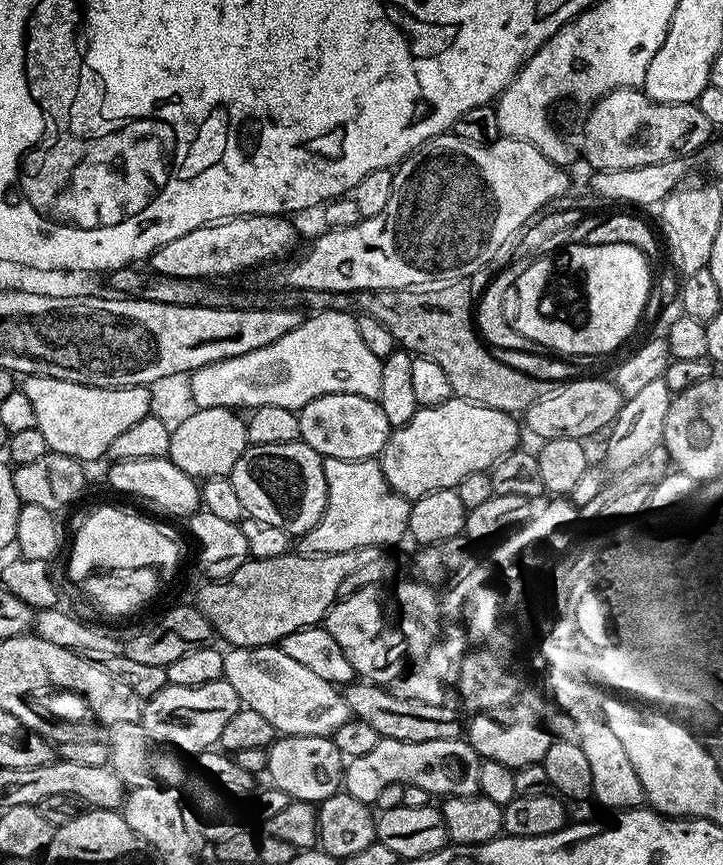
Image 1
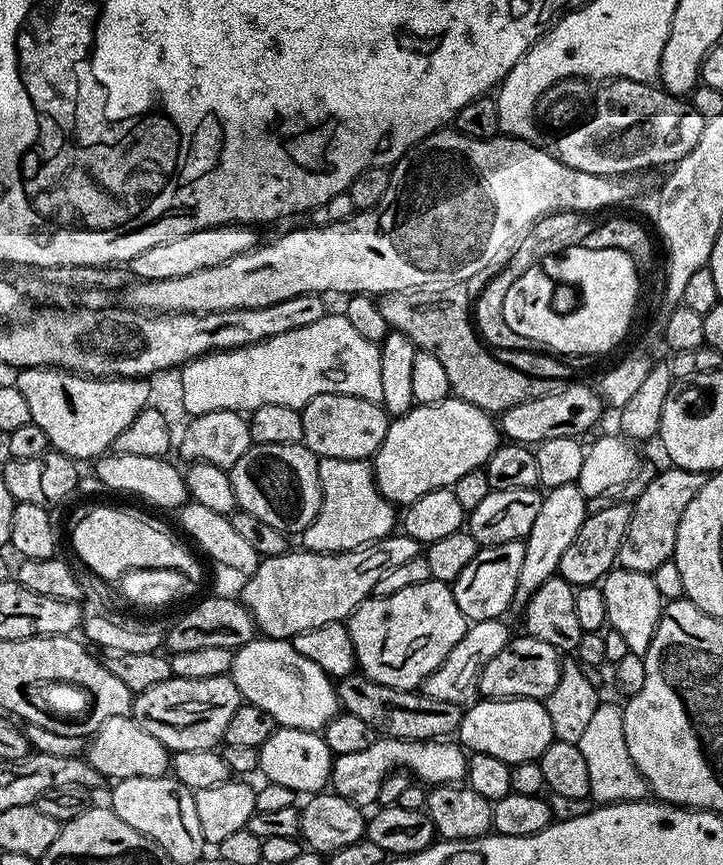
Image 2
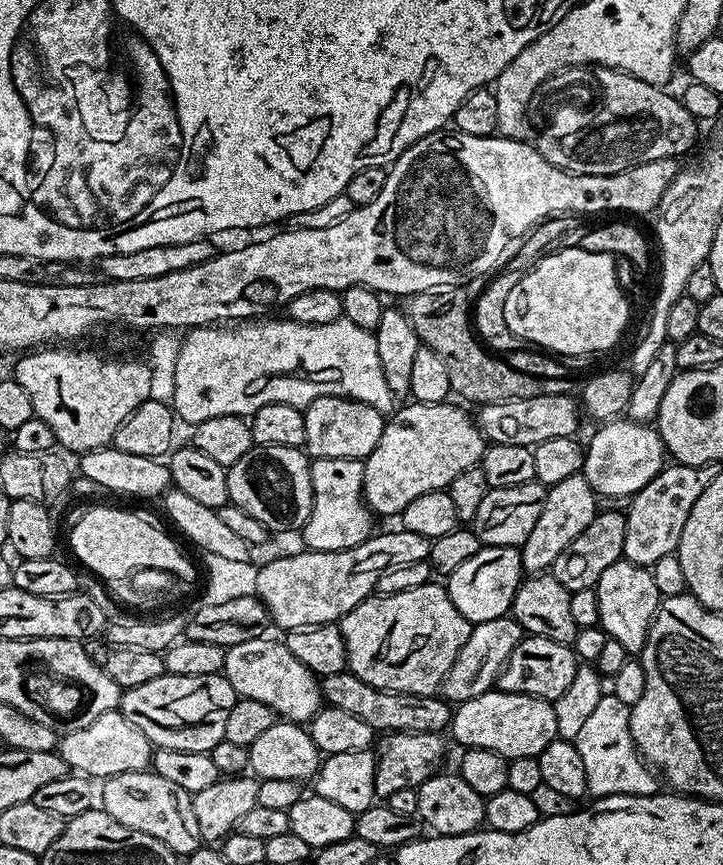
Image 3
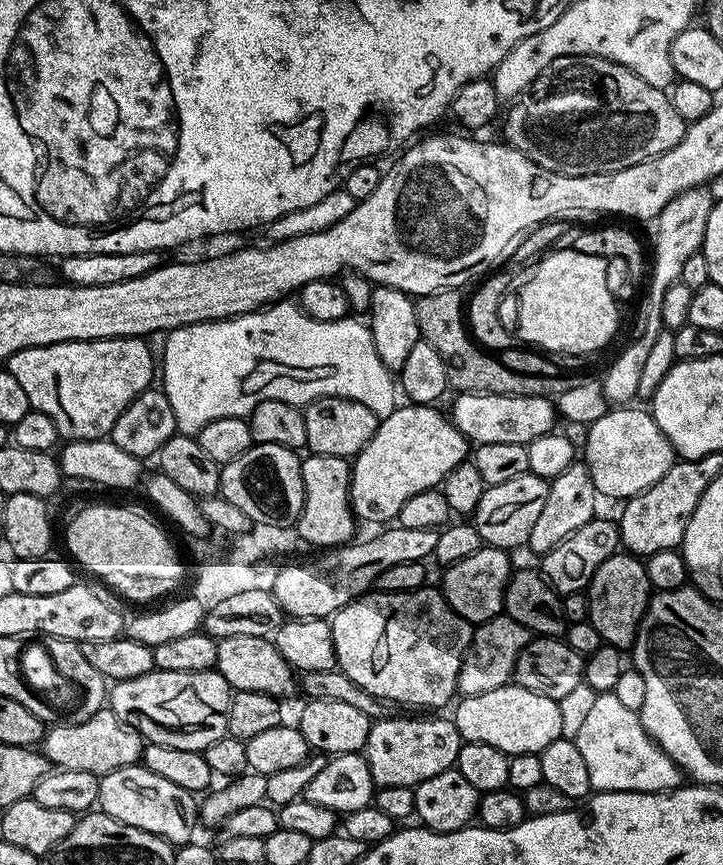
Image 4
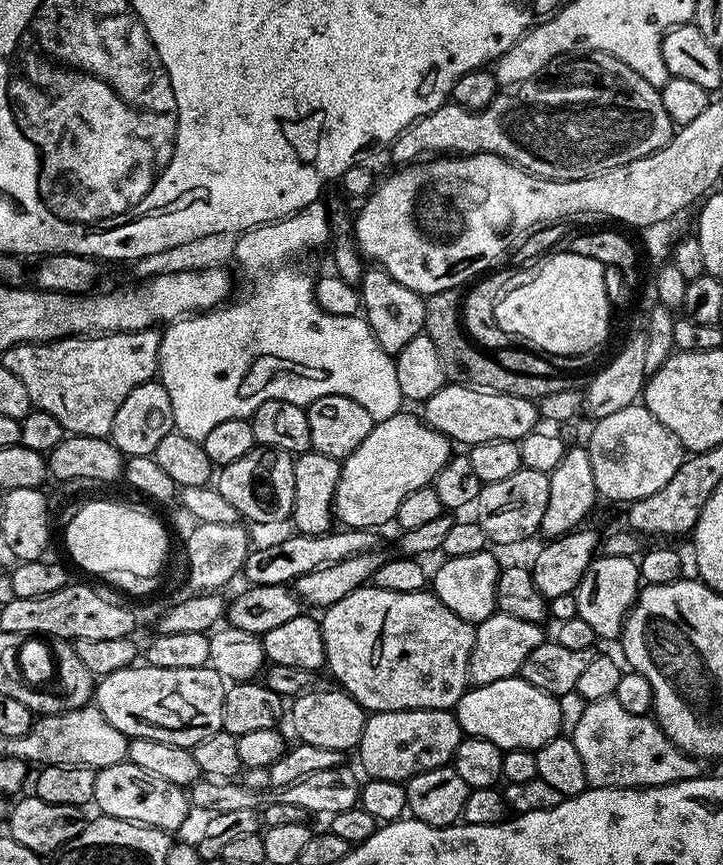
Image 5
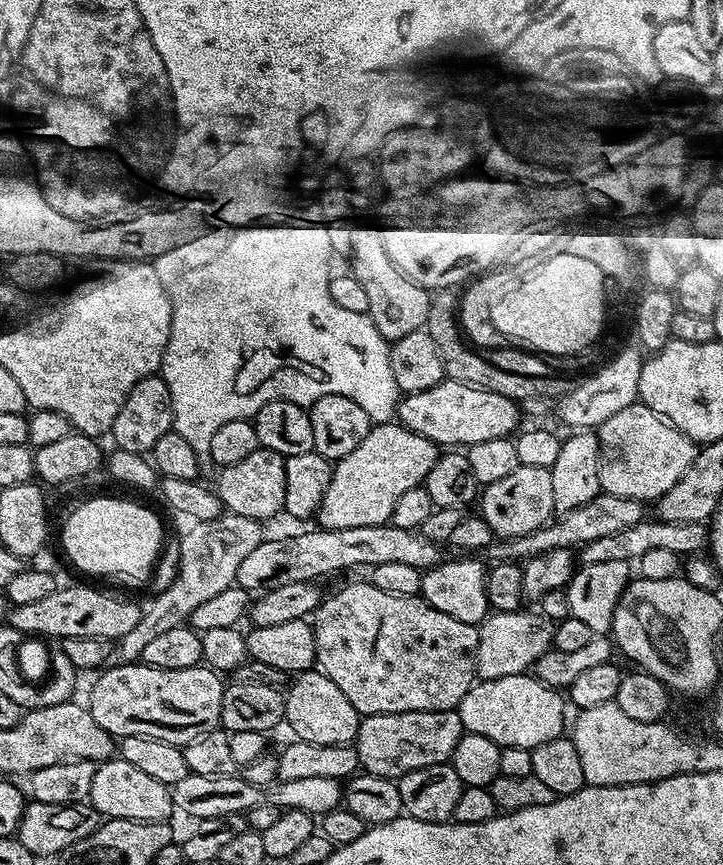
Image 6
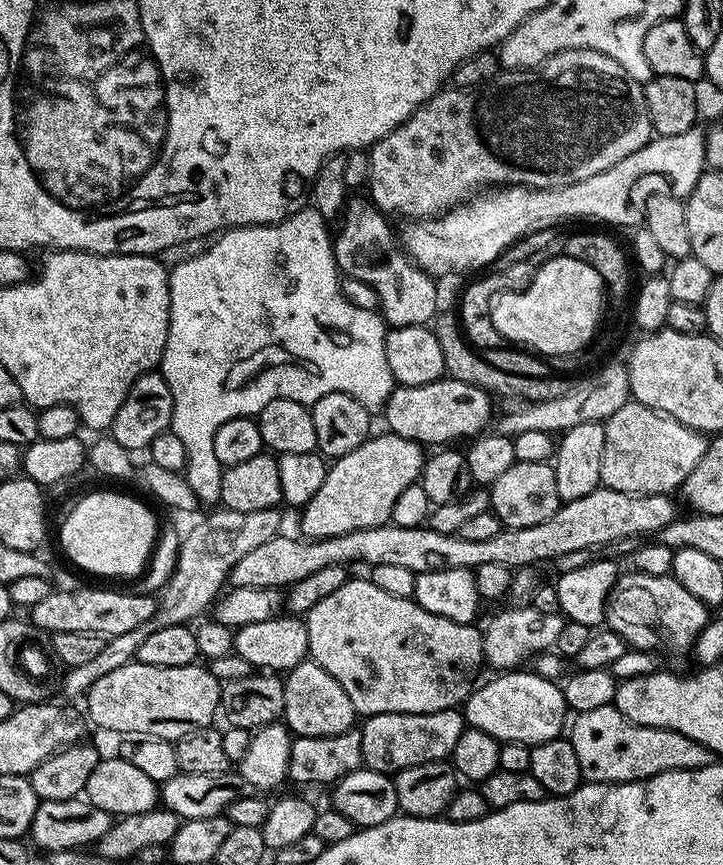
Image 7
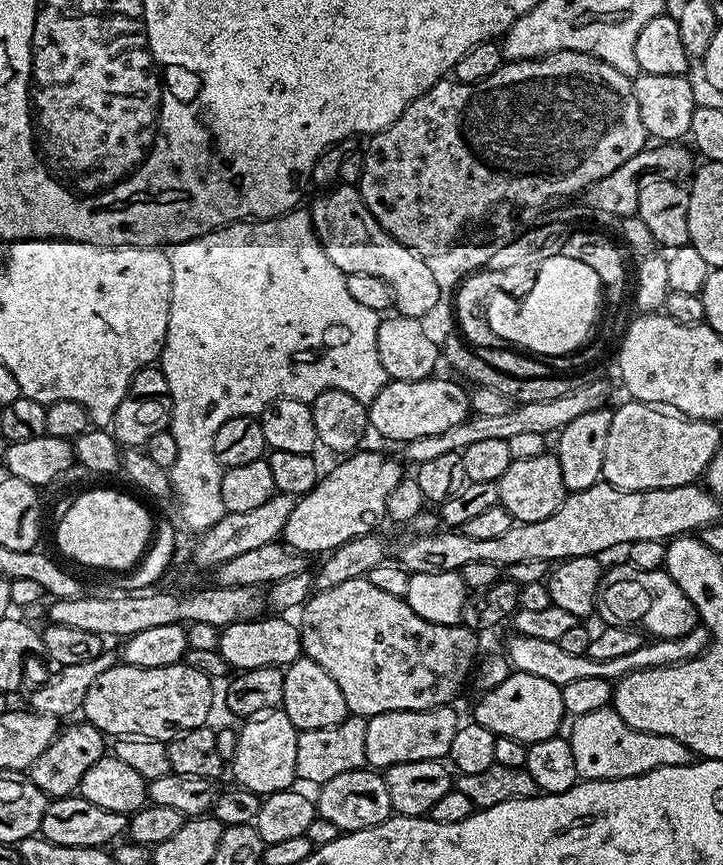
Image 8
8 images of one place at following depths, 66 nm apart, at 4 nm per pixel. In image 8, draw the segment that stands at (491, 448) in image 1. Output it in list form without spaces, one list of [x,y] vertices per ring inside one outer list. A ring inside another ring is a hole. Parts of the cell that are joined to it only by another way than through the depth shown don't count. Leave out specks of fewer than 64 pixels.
[[[357,450],[345,455],[341,464],[336,464],[328,473],[317,479],[316,485],[299,497],[286,518],[282,537],[293,552],[301,554],[327,554],[338,546],[359,536],[371,536],[380,523],[385,523],[386,498],[398,482],[405,479],[406,472],[400,469],[399,459],[391,460],[380,452]]]

